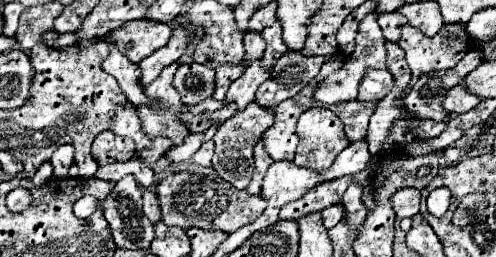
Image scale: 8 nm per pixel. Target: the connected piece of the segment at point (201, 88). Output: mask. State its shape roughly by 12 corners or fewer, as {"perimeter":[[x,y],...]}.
{"perimeter":[[182,63],[174,87],[184,105],[214,91],[214,69]]}

